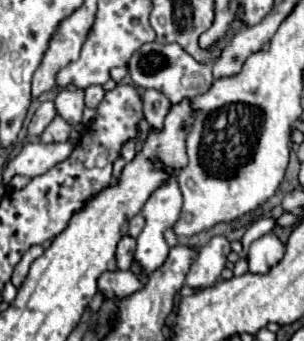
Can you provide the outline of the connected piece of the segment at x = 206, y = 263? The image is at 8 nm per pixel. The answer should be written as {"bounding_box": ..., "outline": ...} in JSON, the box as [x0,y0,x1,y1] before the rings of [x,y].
{"bounding_box":[187,236,229,288],"outline":[[[213,236],[203,248],[197,250],[197,256],[187,274],[187,284],[193,288],[213,286],[227,264],[229,252],[229,240],[225,236]]]}

